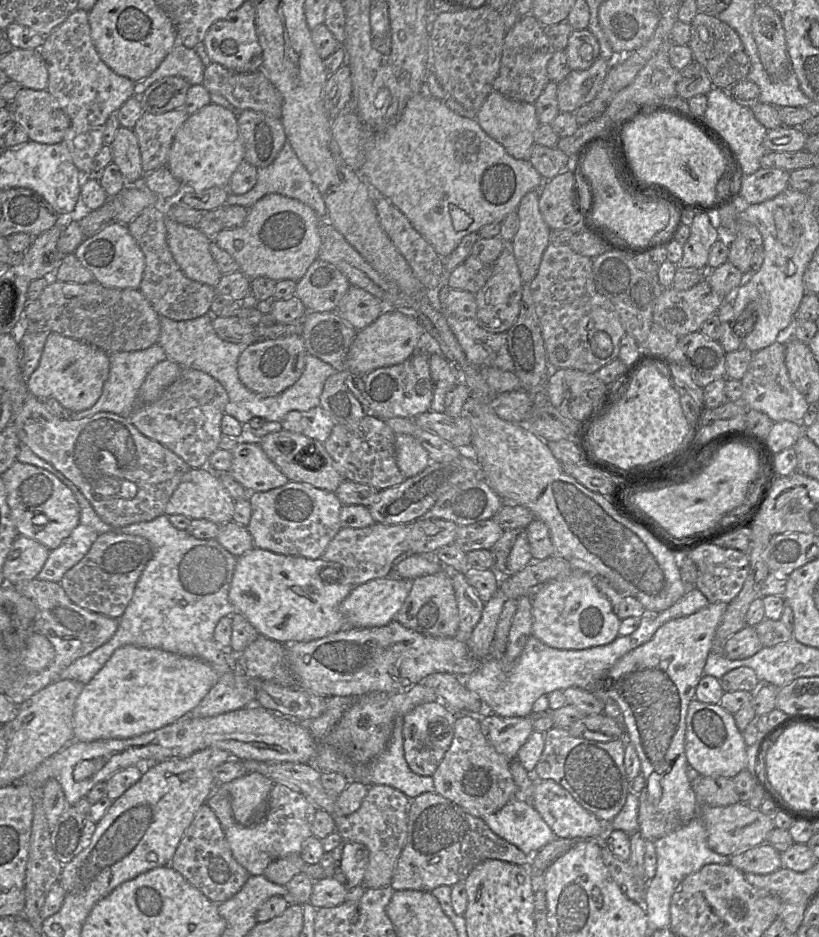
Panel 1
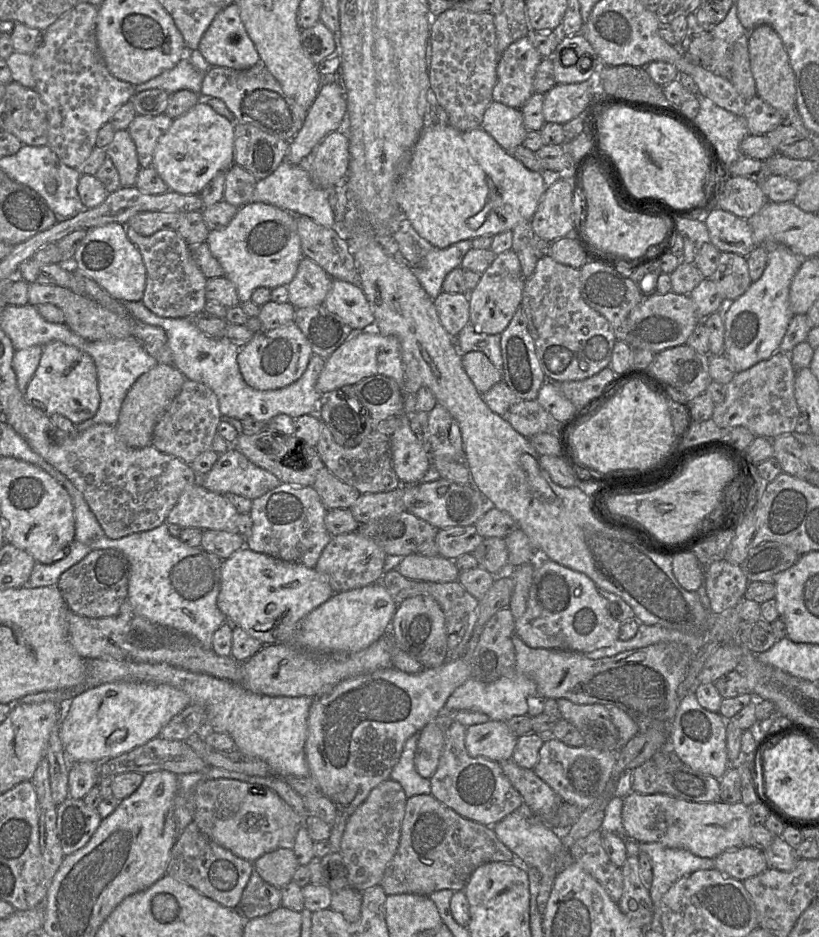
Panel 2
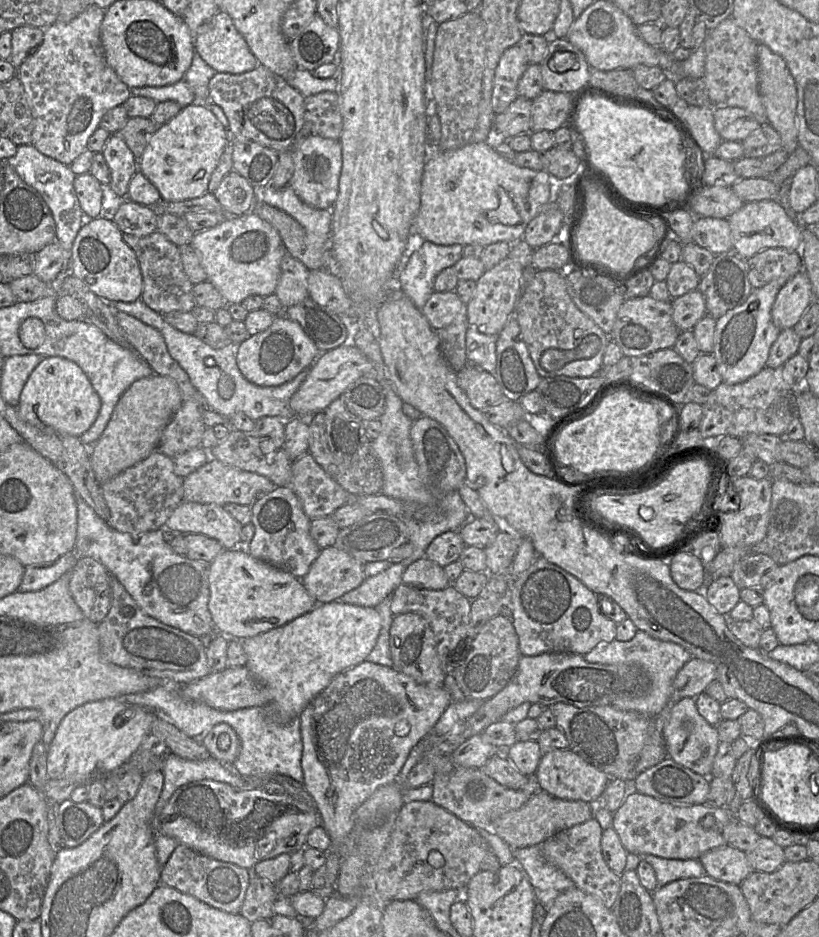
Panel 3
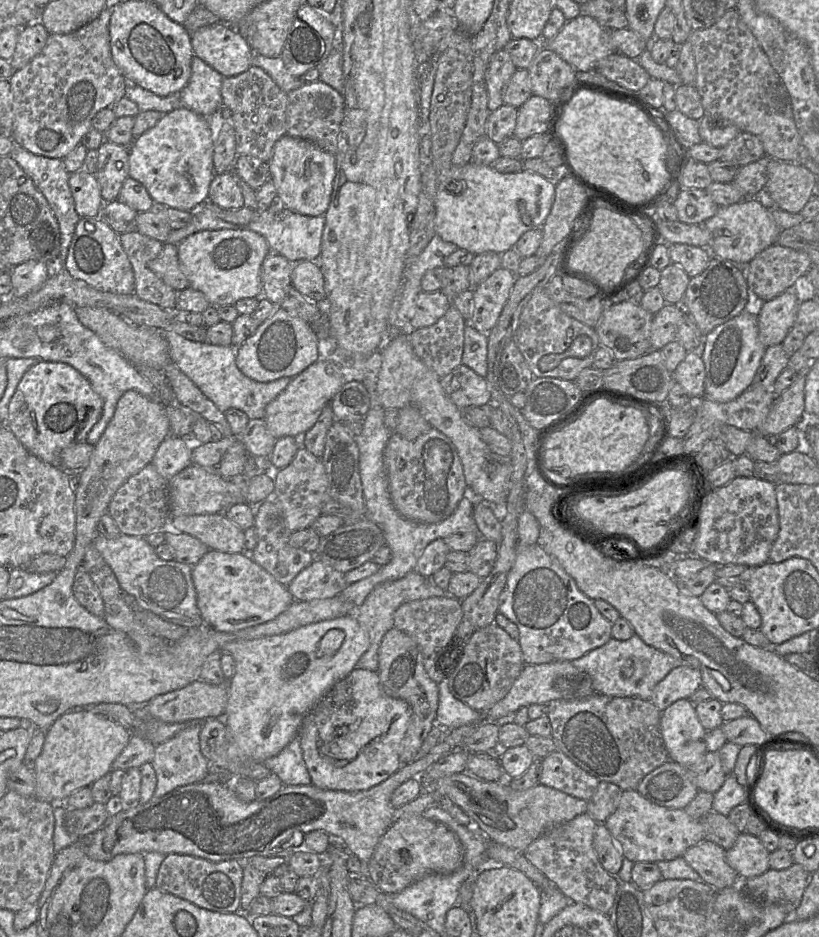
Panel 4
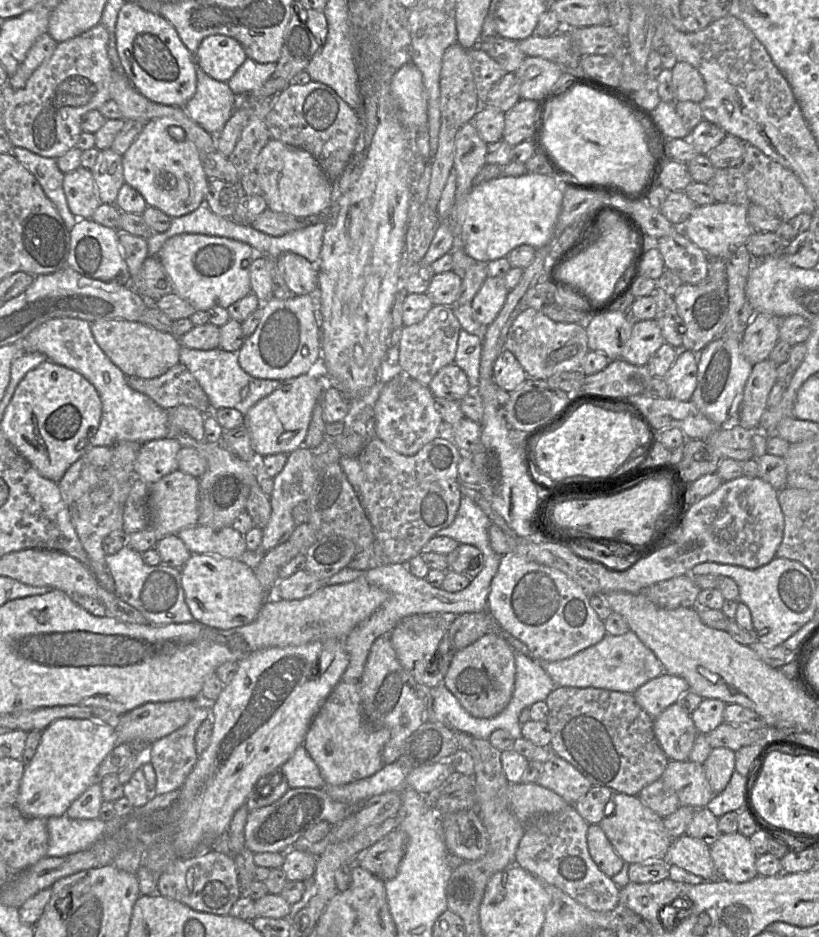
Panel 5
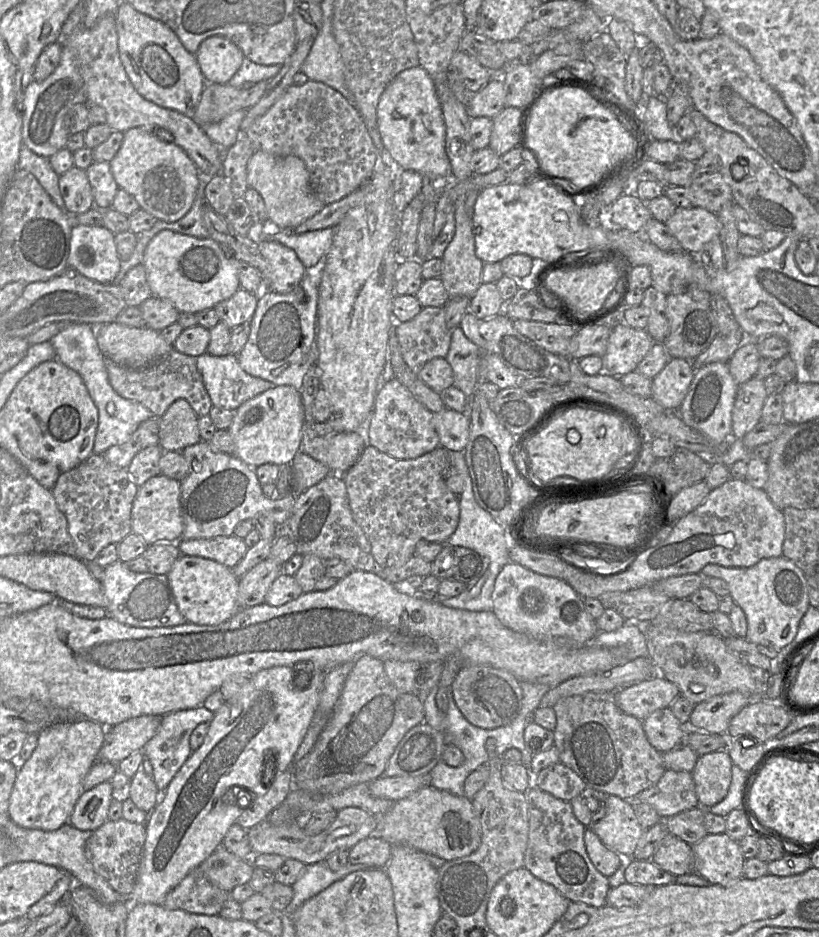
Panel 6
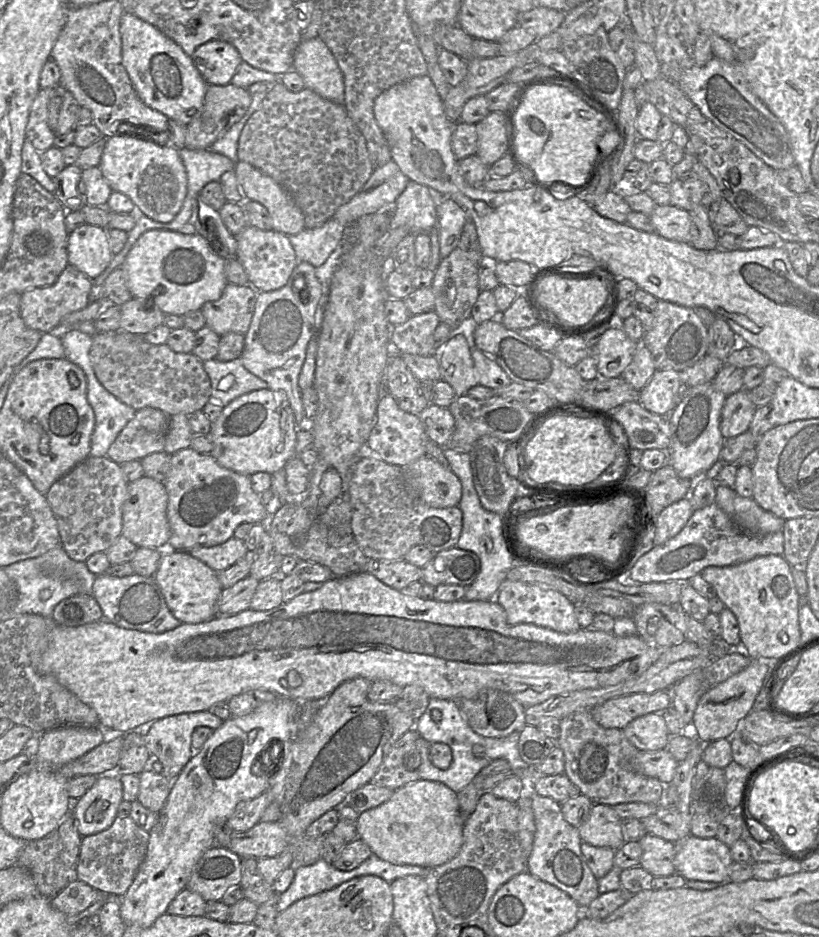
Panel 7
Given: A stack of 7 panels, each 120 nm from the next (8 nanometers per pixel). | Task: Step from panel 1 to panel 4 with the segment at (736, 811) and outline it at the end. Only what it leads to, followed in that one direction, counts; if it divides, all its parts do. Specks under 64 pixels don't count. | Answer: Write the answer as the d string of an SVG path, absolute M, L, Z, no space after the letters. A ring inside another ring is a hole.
M636 790L622 792L618 808L608 817L605 825L623 856L633 863L674 860L705 840L703 819L691 818L684 809L669 809L654 804Z

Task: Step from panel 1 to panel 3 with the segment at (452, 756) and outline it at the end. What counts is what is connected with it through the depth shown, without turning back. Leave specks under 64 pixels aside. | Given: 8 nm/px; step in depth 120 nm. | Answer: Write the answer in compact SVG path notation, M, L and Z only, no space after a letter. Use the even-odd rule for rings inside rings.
M455 767L449 775L435 774L432 782L432 801L459 818L474 826L491 830L491 823L500 815L521 808L538 790L533 777L519 790L505 787L486 775L481 768Z

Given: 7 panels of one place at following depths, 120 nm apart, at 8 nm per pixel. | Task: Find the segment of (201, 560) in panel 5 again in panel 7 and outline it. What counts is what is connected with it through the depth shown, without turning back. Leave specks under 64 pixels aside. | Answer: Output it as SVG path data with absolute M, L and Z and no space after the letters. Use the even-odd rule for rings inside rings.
M166 551L163 553L154 578L171 613L182 623L197 624L218 615L218 600L223 591L218 573L190 555L189 551Z

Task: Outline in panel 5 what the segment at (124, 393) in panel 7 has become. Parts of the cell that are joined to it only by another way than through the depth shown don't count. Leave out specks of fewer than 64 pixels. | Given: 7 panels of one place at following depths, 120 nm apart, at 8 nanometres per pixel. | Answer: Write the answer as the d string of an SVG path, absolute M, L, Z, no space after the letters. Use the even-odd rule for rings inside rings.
M181 363L155 378L127 376L127 383L132 389L150 397L164 410L169 411L177 406L186 405L205 415L211 412L206 393Z

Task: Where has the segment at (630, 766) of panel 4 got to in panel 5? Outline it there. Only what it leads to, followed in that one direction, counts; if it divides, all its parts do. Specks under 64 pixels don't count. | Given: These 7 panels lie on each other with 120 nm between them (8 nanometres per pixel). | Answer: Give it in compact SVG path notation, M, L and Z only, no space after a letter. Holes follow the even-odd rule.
M555 687L546 703L552 735L551 752L573 765L592 786L604 786L615 793L637 796L645 786L660 779L668 766L670 760L654 734L654 718L637 704L633 694L592 687Z

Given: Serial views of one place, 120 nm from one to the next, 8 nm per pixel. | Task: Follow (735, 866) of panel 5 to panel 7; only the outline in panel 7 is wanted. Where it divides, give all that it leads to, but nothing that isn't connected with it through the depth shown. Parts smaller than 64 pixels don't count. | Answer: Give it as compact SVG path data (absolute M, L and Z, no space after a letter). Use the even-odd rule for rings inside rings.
M687 836L676 844L674 866L677 874L687 881L728 881L729 866L733 862L730 847L713 838Z

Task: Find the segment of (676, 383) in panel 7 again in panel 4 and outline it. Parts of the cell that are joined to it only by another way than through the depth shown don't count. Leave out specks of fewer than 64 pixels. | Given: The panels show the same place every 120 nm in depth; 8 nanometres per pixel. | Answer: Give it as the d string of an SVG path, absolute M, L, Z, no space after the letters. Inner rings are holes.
M688 351L685 359L672 374L673 379L685 389L691 398L704 397L705 366L700 356Z

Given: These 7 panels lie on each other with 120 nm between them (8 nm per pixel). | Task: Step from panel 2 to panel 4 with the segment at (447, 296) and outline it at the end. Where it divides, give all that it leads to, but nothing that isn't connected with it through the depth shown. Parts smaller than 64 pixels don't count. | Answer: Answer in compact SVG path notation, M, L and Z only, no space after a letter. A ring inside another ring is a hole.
M420 292L416 298L415 313L409 322L409 329L419 329L435 324L452 305L441 292Z

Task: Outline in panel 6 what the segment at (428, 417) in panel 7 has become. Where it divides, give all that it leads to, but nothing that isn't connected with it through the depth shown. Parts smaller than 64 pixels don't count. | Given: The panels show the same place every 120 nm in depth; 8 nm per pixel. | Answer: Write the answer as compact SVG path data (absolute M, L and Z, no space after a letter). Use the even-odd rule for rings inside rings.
M444 408L433 413L439 443L448 450L464 452L469 440L470 420L464 413Z

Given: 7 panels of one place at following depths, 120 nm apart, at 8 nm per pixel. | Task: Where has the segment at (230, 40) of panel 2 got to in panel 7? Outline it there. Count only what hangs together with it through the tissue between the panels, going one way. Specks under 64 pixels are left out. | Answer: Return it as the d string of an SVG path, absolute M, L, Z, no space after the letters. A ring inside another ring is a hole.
M211 40L200 45L192 59L200 74L209 85L224 86L231 83L243 59L230 43Z

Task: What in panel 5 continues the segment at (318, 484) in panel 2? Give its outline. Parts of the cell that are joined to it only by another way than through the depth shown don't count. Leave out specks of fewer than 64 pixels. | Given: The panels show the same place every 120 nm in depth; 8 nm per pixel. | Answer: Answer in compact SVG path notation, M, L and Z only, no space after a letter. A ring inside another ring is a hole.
M303 445L288 454L283 469L273 478L274 487L269 497L271 517L268 525L262 529L263 537L259 550L261 556L289 539L297 526L292 516L293 508L301 502L308 501L314 491L317 478L318 472L315 469L314 452L312 450Z

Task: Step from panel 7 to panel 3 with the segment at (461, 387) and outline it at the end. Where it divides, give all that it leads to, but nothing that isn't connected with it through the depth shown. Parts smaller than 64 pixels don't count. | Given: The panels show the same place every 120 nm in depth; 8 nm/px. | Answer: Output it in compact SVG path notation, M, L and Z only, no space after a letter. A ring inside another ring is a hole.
M469 324L465 344L468 364L478 366L494 375L497 364L497 336L483 334Z

